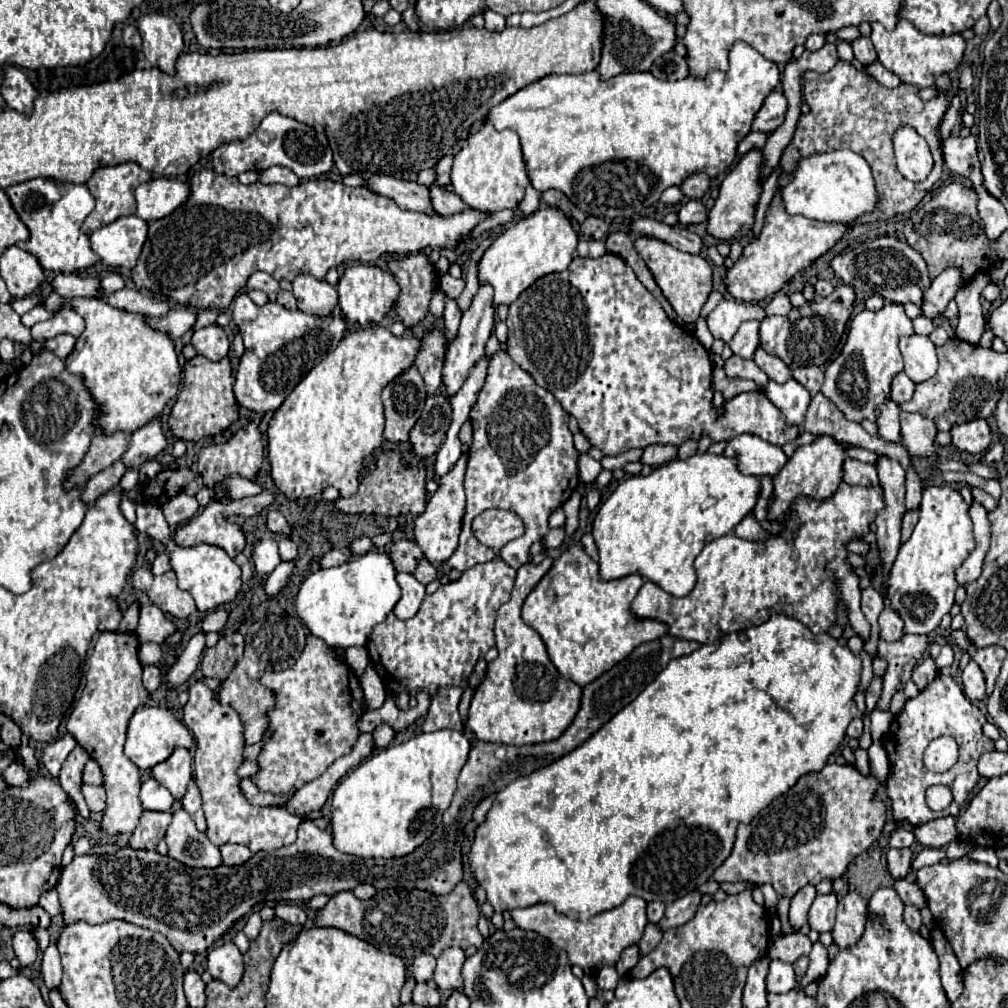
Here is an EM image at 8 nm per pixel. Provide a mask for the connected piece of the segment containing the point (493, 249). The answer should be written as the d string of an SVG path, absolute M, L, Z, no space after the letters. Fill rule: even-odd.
M544 207L532 215L522 217L506 231L498 235L498 239L486 249L480 265L478 265L478 279L480 283L490 283L494 287L494 305L500 303L510 305L518 295L528 289L536 279L548 273L566 271L570 265L578 245L578 233L570 223L570 215L556 209Z

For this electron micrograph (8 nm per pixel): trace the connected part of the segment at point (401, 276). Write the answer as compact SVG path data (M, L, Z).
M422 253L390 261L388 269L400 285L396 311L406 327L414 327L424 319L428 311L430 297L436 285L436 271L428 263L428 257Z

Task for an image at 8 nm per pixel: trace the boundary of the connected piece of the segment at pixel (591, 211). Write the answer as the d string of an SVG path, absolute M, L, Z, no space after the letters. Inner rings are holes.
M738 41L734 43L732 51L730 51L730 67L728 71L710 71L704 79L702 77L694 77L688 75L682 81L662 81L656 79L652 73L622 73L616 75L608 81L600 81L596 71L590 73L580 73L580 75L546 75L544 79L530 83L528 87L520 89L518 93L510 95L506 101L502 101L498 107L494 107L486 119L490 119L494 123L496 129L514 129L520 137L522 143L522 153L526 157L526 165L528 165L528 175L530 175L530 183L536 191L546 191L546 189L560 189L566 193L566 197L586 215L594 215L594 217L604 217L604 219L616 219L616 217L624 217L624 219L632 219L634 215L638 215L642 209L658 203L660 195L664 193L664 189L672 187L672 185L682 185L682 181L694 173L708 173L710 179L716 179L720 173L724 173L736 159L736 151L738 151L738 143L752 131L752 121L756 117L756 113L760 111L766 95L780 83L780 71L778 67L764 59L756 49L752 49L748 43Z

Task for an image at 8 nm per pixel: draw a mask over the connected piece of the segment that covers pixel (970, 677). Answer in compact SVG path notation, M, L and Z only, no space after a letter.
M970 661L962 673L962 683L964 683L964 693L970 701L982 701L986 697L984 693L984 675L976 661Z

